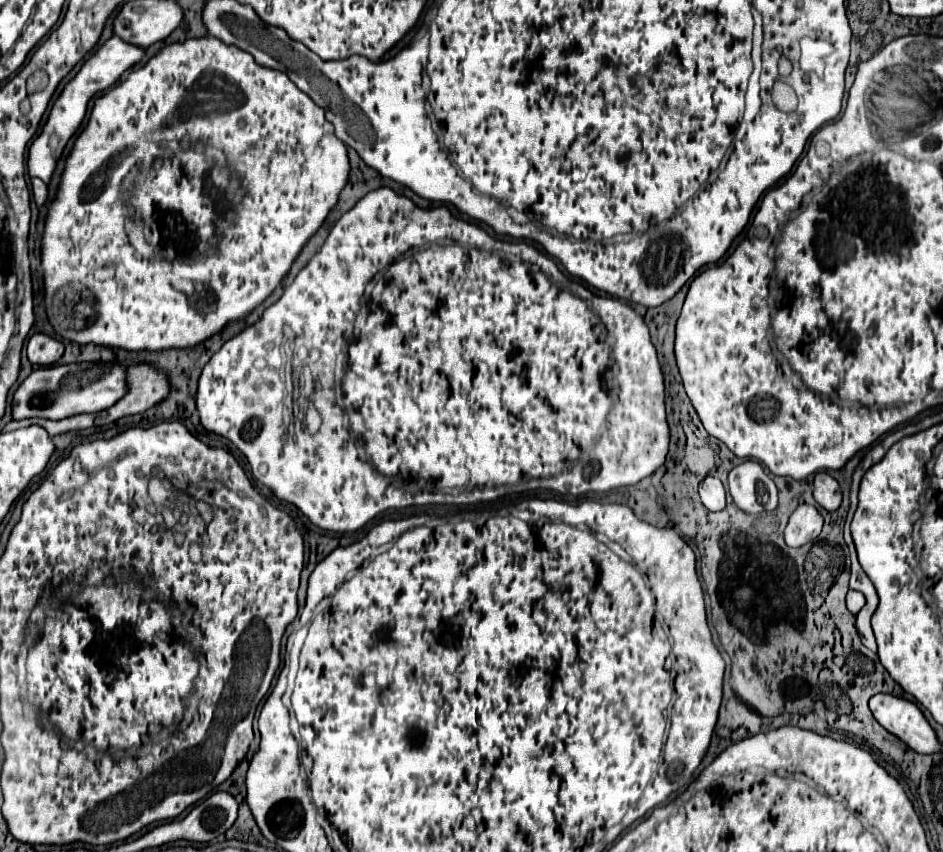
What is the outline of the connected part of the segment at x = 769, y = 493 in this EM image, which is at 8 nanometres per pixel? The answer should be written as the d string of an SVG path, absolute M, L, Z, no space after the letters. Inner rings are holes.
M744 461L728 473L728 491L738 509L760 515L778 507L778 489L756 461Z

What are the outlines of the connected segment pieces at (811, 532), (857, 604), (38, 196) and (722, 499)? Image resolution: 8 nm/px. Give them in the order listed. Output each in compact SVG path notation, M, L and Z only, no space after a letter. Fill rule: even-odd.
M800 505L788 521L784 531L788 547L802 547L812 543L822 531L822 515L812 505Z
M848 591L846 603L848 603L848 611L850 611L852 615L856 615L858 609L862 609L862 605L864 605L866 601L864 601L864 595L862 595L862 593L858 593L858 591Z
M32 179L32 193L34 193L34 199L38 205L46 205L48 201L48 187L44 181L40 179Z
M708 475L700 483L698 493L700 493L700 499L708 511L722 511L726 507L726 491L724 491L724 485L718 477Z

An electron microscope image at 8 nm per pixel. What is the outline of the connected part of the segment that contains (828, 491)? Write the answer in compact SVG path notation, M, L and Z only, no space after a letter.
M818 473L814 477L814 499L826 511L836 511L842 503L842 491L838 481L828 473Z

